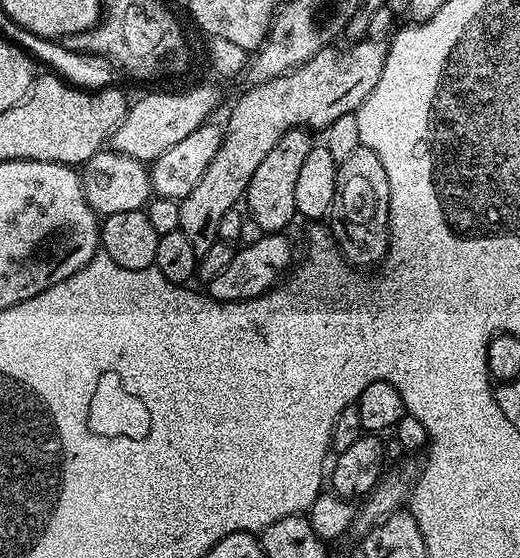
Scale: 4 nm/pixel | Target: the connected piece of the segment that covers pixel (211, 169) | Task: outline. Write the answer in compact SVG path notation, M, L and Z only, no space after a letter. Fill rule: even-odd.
M368 37L360 43L343 45L340 51L337 48L332 45L321 49L321 53L300 67L256 82L251 85L255 87L249 88L236 101L213 161L209 161L205 173L201 173L201 181L193 185L193 193L179 200L179 230L189 237L196 255L204 255L212 245L220 242L221 217L236 210L238 203L235 202L244 198L253 173L257 173L257 165L265 161L269 149L273 149L287 131L294 127L327 127L329 121L337 121L337 117L354 115L369 93L373 93L387 60L388 44Z

